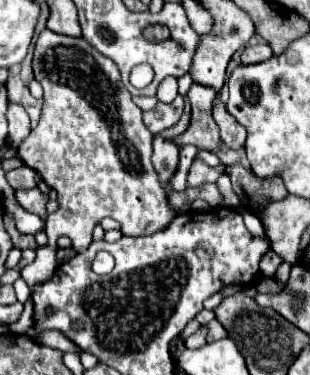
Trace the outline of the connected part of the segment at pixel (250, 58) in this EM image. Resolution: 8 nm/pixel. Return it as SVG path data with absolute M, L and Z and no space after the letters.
M256 44L256 46L248 46L242 52L242 64L258 64L272 58L272 50L268 44Z

